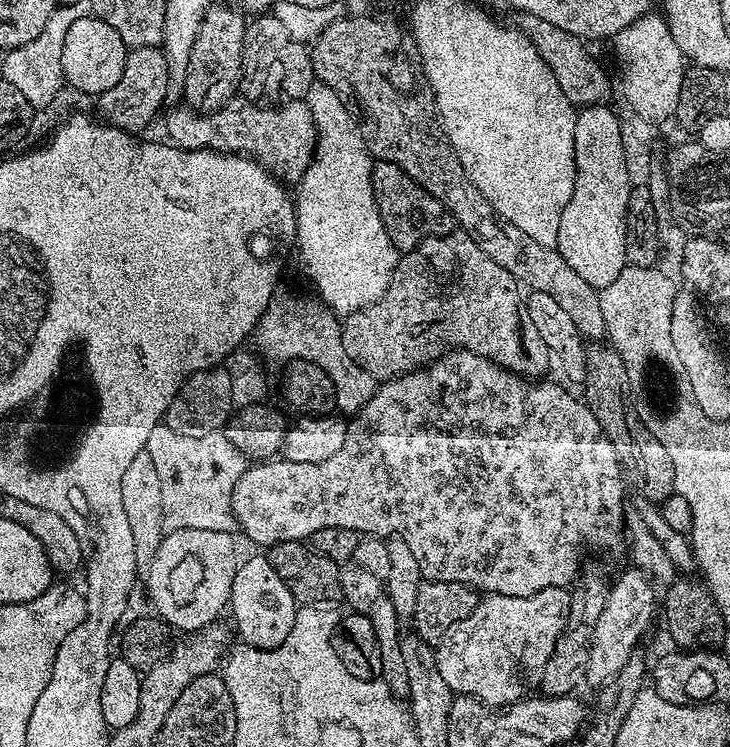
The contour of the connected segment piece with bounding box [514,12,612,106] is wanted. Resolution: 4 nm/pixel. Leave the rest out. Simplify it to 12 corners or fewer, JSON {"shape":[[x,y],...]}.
{"shape":[[534,14],[515,27],[574,106],[604,104],[612,84],[585,41]]}

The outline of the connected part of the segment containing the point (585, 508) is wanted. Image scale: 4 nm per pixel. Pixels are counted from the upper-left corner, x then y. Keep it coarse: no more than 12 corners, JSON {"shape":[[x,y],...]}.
{"shape":[[449,350],[326,462],[234,486],[256,544],[342,527],[529,596],[626,544],[598,418]]}

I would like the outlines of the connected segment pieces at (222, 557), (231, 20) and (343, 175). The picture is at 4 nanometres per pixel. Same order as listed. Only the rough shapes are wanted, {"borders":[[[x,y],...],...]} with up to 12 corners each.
{"borders":[[[227,532],[163,537],[146,581],[181,633],[221,619],[238,563]],[[216,2],[191,47],[182,100],[237,95],[246,16]],[[306,97],[316,152],[294,192],[300,268],[337,317],[390,286],[396,251],[359,123]]]}

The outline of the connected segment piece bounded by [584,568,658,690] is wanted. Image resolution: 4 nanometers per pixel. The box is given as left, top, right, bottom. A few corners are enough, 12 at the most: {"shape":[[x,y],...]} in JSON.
{"shape":[[640,569],[611,583],[594,626],[587,687],[635,655],[657,593]]}

